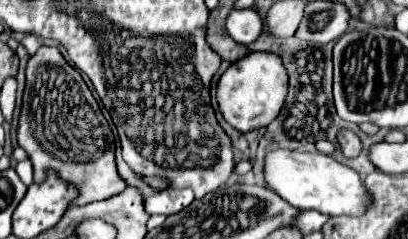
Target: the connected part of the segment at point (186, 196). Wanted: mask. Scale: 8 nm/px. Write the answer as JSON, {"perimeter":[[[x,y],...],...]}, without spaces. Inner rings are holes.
{"perimeter":[[[165,189],[151,197],[145,197],[143,203],[147,213],[157,213],[157,211],[181,211],[193,199],[195,195],[189,189]]]}

